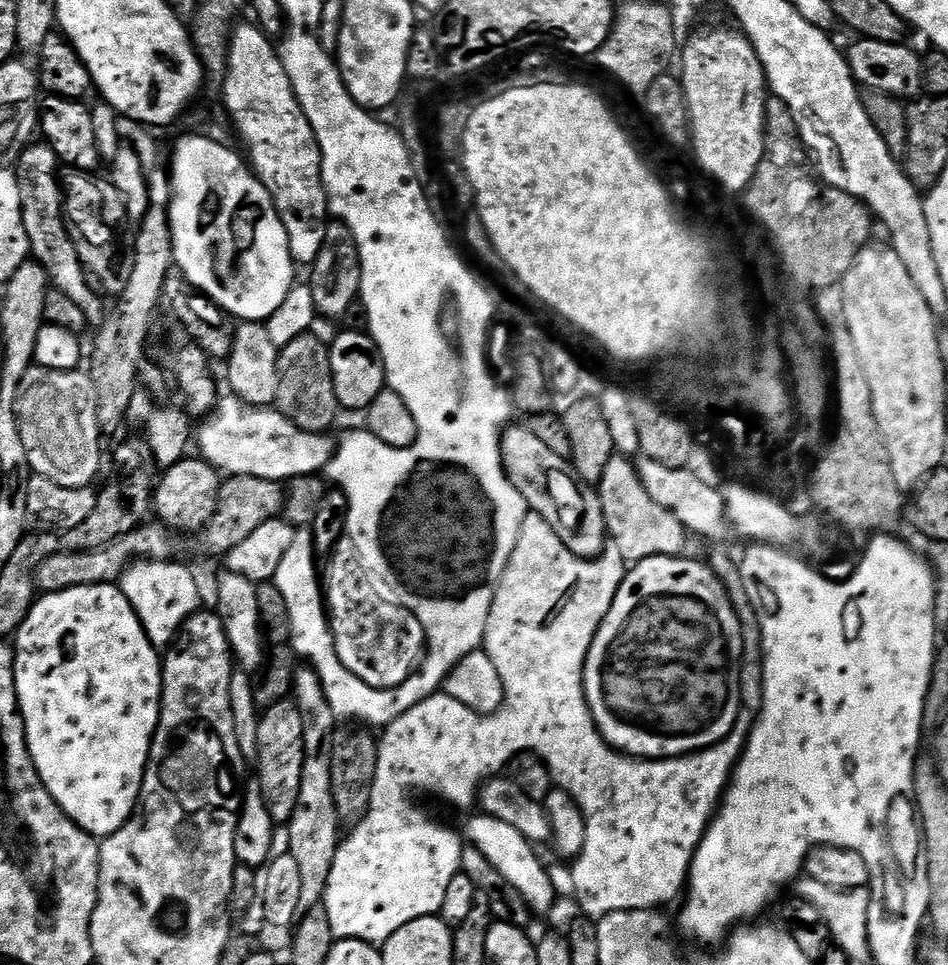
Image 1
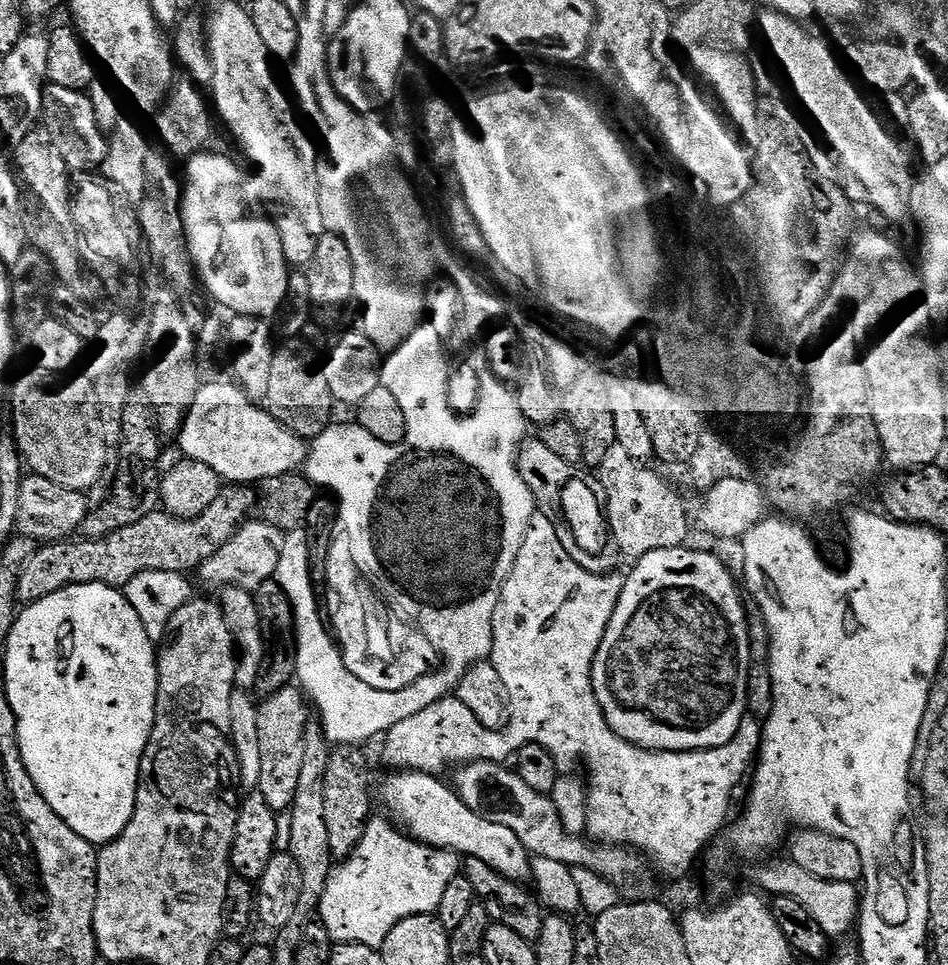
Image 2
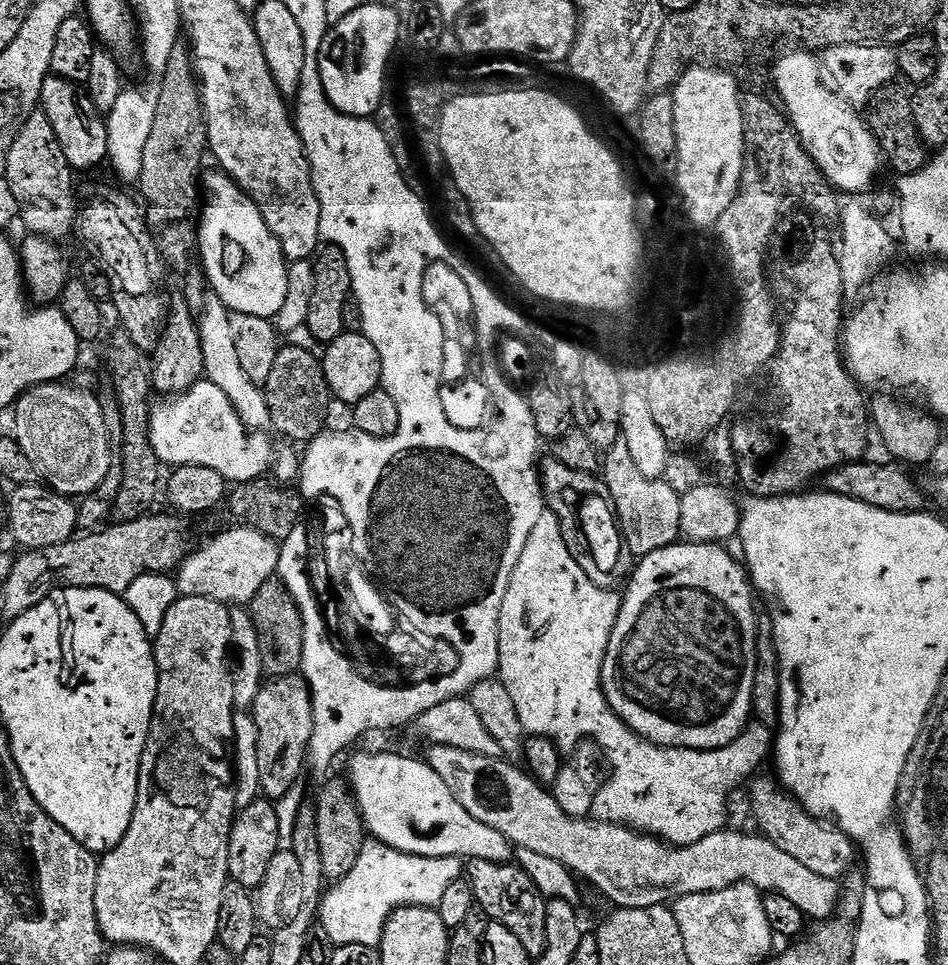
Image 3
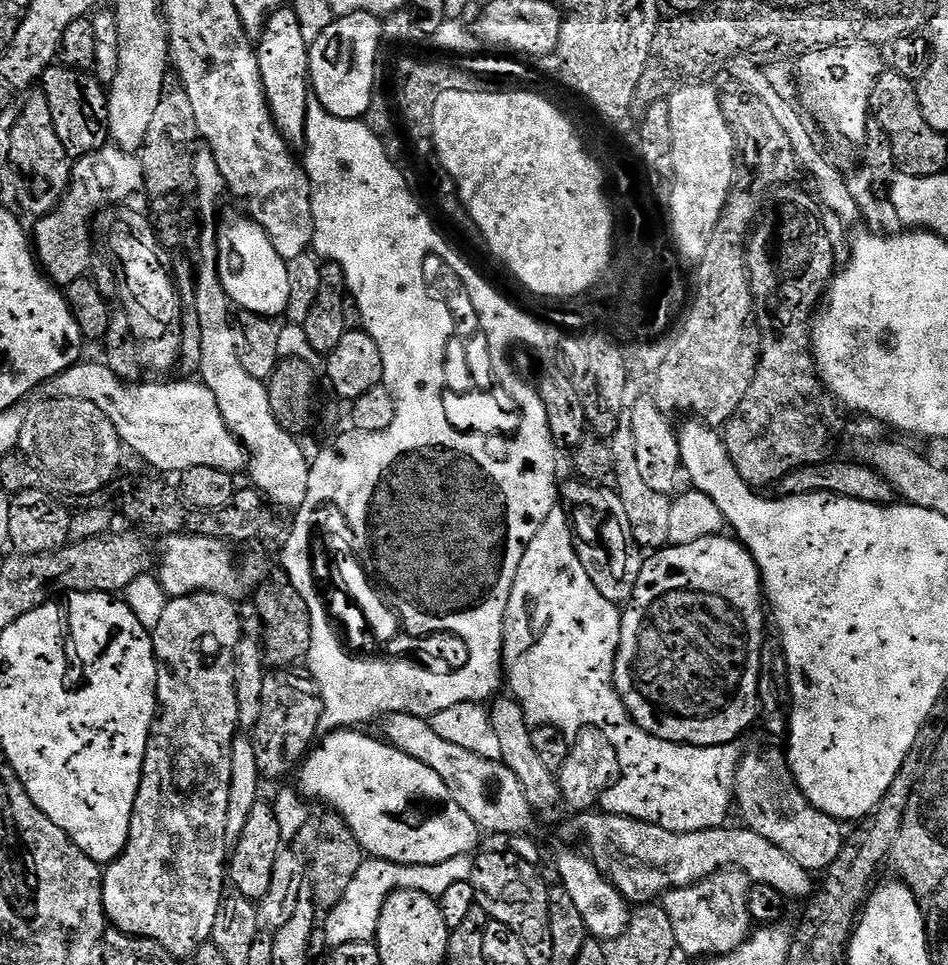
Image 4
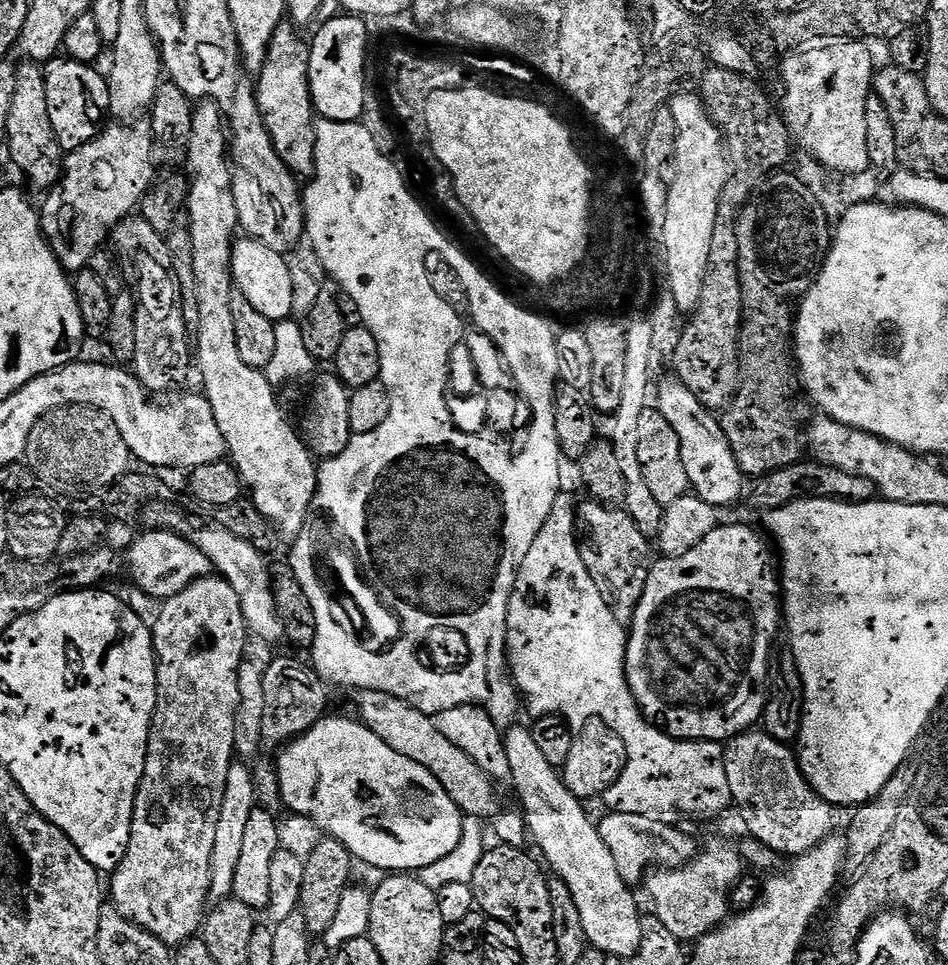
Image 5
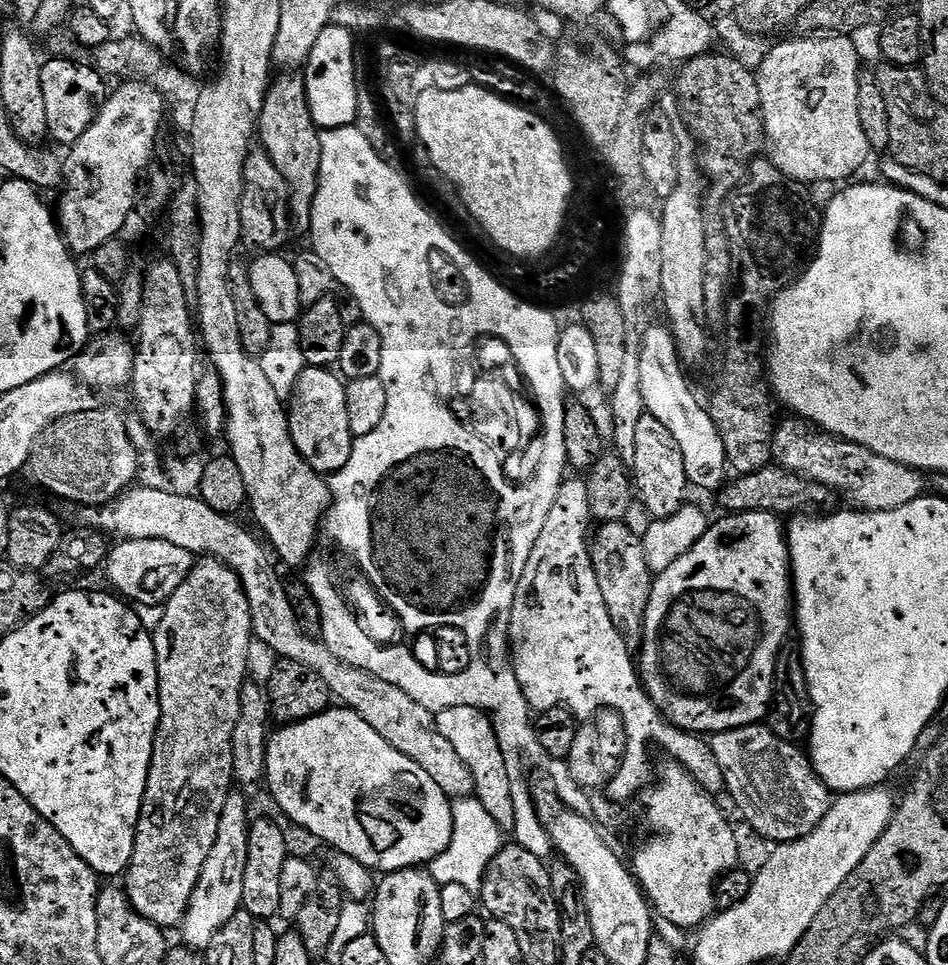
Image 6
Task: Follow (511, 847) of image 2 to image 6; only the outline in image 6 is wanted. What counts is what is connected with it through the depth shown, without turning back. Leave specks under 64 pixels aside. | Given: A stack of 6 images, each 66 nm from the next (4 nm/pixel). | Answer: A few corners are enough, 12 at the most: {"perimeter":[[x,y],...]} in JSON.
{"perimeter":[[346,707],[277,727],[267,791],[387,874],[451,844],[453,801]]}

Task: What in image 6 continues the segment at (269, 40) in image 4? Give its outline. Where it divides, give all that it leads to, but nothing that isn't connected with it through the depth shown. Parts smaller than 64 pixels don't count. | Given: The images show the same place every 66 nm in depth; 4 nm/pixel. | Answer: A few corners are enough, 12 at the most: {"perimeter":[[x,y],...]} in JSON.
{"perimeter":[[303,71],[269,83],[258,140],[289,188],[292,228],[311,233],[321,129]]}

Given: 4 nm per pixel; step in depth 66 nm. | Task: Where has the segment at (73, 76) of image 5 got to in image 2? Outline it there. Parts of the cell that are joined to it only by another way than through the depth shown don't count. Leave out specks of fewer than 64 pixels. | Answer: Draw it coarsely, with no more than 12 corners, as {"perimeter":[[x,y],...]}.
{"perimeter":[[48,84],[42,126],[69,173],[96,174],[108,140],[87,92]]}

